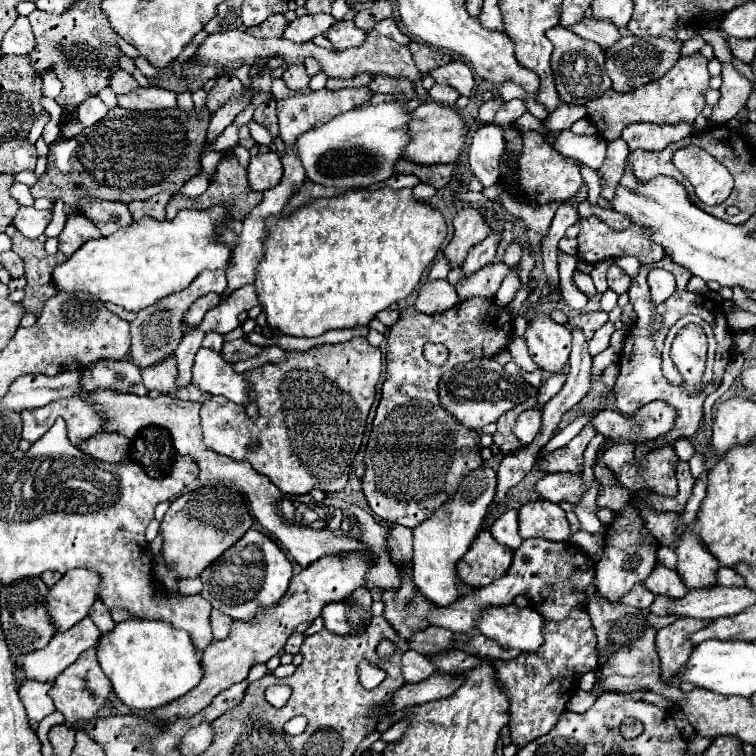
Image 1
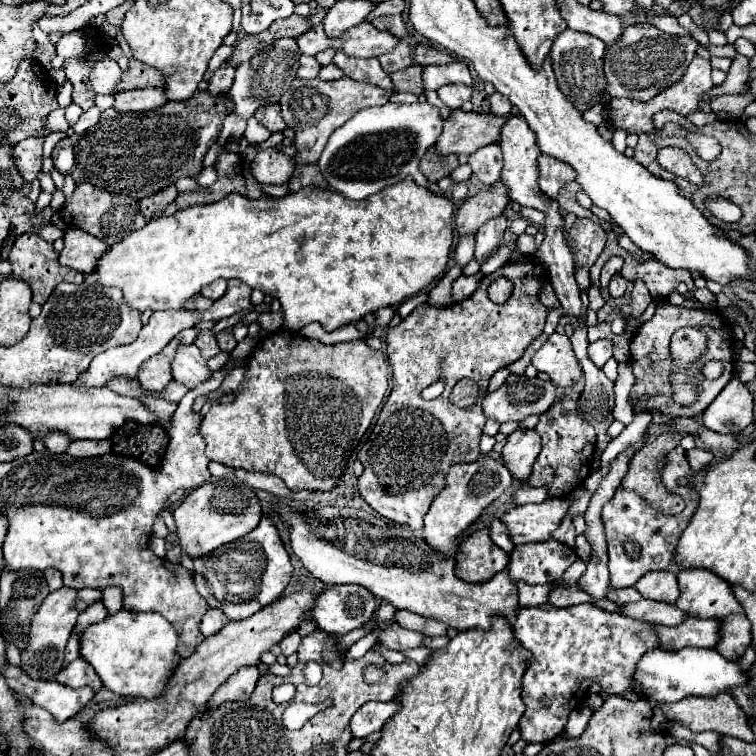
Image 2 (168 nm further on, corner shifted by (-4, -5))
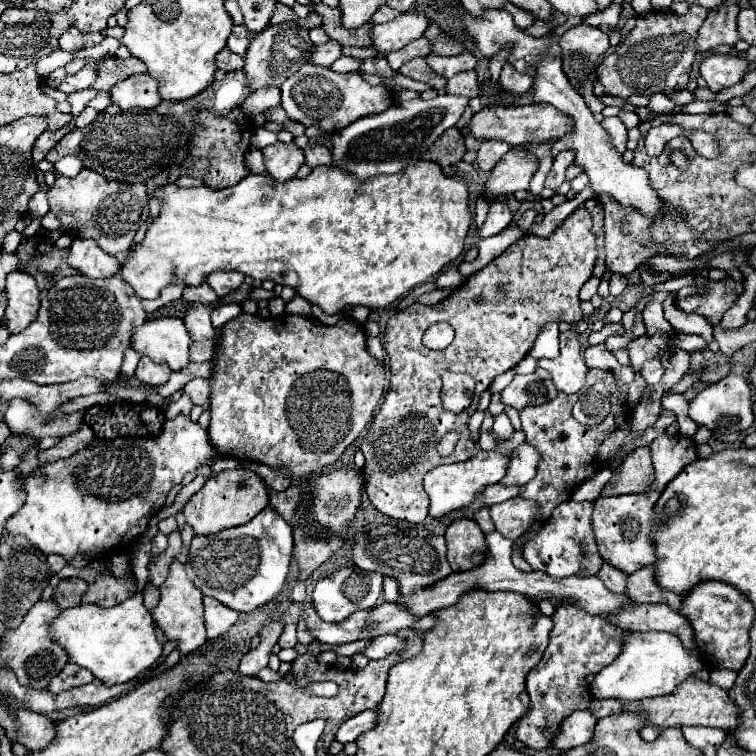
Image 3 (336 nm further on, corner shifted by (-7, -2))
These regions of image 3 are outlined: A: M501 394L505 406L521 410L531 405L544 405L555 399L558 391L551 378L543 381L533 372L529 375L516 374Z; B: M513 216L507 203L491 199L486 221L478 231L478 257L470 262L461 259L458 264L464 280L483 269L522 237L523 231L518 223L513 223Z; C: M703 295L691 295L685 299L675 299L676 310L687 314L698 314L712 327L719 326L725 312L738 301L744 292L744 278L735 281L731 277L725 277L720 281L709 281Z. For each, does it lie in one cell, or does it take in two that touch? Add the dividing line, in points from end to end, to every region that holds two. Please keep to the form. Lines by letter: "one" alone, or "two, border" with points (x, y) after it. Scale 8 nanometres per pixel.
A: one
B: two, border (512, 222), (499, 232), (480, 238)
C: one

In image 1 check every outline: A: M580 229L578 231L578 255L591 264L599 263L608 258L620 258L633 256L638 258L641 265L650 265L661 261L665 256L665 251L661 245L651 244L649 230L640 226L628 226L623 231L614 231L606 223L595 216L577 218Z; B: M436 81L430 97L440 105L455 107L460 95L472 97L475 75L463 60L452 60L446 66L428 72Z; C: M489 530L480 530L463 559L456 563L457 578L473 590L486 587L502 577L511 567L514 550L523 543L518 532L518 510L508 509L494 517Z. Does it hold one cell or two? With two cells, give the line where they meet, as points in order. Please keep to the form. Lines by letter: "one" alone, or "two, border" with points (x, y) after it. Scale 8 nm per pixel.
A: one
B: two, border (436, 83), (448, 84), (460, 94)
C: two, border (489, 530), (499, 542), (513, 550)

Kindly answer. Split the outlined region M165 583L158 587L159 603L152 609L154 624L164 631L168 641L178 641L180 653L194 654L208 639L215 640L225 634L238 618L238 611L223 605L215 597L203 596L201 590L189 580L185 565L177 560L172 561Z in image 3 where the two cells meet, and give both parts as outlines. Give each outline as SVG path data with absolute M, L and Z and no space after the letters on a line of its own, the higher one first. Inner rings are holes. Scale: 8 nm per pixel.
M177 560L172 562L167 580L161 587L158 587L160 600L152 609L152 619L154 624L164 631L164 636L168 641L178 641L180 653L192 655L195 650L208 641L204 619L204 596L201 590L189 580L185 565Z
M207 595L203 597L203 603L206 634L208 639L215 640L234 625L238 611Z

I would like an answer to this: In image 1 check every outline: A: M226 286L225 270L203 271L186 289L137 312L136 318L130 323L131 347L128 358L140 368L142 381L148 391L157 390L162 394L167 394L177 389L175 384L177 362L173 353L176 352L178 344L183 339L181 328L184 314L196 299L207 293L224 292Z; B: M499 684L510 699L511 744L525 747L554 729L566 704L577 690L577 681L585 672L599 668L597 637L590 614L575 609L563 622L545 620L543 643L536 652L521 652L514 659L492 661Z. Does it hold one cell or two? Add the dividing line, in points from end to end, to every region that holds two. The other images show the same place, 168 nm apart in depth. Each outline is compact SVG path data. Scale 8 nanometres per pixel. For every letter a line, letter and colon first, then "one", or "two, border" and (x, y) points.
A: two, border (172, 356), (168, 355), (149, 366), (140, 368)
B: one

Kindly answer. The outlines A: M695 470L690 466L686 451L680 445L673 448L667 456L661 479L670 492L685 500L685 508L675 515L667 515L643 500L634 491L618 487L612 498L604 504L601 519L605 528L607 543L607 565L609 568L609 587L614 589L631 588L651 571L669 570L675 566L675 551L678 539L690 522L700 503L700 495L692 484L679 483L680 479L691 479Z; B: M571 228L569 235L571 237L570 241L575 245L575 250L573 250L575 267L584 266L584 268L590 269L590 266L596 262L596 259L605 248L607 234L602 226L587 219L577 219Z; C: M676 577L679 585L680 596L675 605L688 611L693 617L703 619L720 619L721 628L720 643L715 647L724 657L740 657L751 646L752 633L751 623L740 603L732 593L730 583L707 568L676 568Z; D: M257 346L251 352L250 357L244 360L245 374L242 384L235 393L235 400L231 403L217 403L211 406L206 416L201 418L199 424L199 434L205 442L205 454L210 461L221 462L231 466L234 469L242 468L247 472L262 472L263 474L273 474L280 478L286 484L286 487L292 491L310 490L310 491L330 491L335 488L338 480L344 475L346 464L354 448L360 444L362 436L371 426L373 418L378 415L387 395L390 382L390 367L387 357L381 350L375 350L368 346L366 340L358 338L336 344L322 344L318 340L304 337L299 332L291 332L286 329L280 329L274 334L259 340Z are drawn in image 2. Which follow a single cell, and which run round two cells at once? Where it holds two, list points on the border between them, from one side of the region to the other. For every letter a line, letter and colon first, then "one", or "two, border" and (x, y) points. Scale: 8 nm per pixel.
A: one
B: one
C: one
D: one

